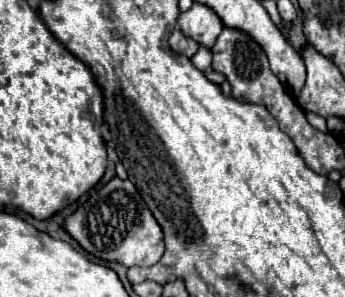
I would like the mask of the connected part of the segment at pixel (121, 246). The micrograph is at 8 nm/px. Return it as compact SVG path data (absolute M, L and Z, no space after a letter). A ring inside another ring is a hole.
M112 178L106 186L92 192L86 202L66 220L66 230L80 242L84 250L104 262L120 262L124 266L152 266L164 254L164 234L156 218L148 210L140 192L130 180Z

